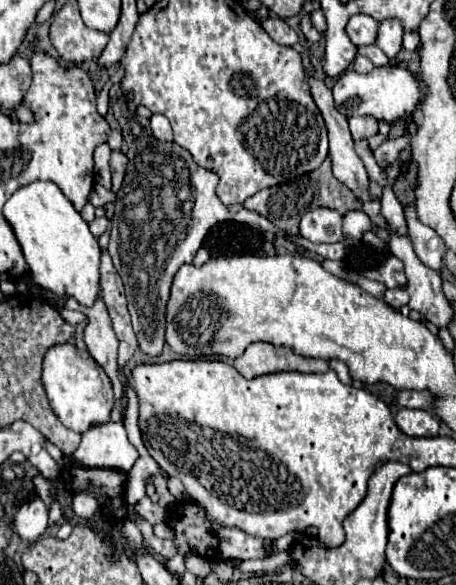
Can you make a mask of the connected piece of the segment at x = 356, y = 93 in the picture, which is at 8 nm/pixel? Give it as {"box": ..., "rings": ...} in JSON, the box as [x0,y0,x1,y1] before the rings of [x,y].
{"box":[333,61,423,123],"rings":[[[391,61],[385,67],[375,67],[367,75],[359,75],[353,69],[347,69],[343,75],[337,77],[333,85],[333,99],[335,107],[343,117],[353,117],[353,115],[373,115],[379,121],[385,119],[393,123],[395,119],[401,119],[409,113],[413,113],[421,103],[423,103],[423,81],[417,73],[411,69],[397,67],[395,61]]]}

